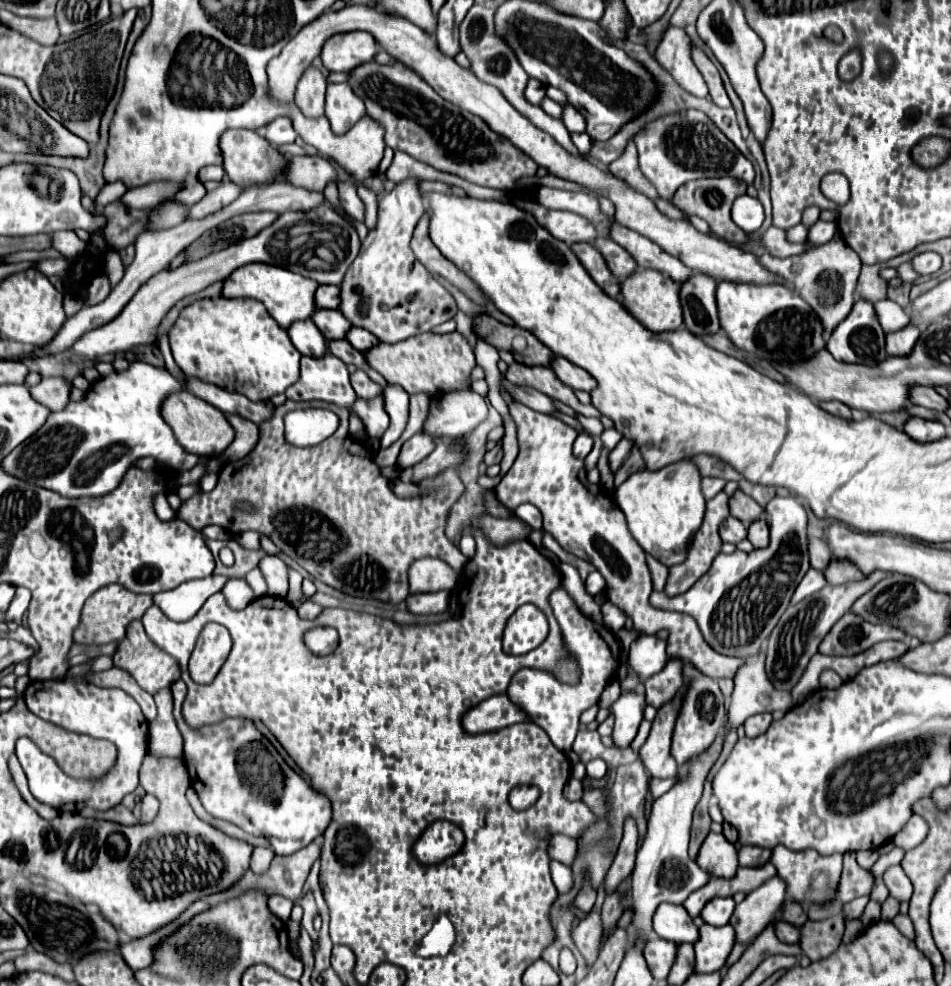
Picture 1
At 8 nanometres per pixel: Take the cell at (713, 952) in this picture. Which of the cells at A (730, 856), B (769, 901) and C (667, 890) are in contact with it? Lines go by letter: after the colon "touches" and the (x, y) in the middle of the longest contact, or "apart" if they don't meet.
A: apart
B: touches (734, 930)
C: apart

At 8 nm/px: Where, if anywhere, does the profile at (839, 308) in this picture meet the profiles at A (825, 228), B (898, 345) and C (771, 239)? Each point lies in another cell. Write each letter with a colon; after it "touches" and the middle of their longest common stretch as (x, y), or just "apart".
A: touches (818, 245)
B: apart
C: touches (803, 252)

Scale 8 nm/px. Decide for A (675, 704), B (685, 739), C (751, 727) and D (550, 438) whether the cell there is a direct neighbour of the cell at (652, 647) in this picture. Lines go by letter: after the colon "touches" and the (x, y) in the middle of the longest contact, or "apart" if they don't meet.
A: apart
B: apart
C: apart
D: touches (665, 648)

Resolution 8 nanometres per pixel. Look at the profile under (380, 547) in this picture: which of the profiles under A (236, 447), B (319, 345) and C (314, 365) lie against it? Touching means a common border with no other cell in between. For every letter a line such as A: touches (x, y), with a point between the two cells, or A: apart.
A: touches (249, 452)
B: apart
C: touches (319, 400)

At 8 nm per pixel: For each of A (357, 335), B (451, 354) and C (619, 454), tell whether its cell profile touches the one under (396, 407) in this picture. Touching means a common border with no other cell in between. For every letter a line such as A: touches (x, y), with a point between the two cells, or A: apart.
A: apart
B: touches (401, 387)
C: apart

